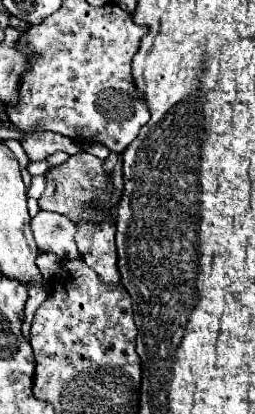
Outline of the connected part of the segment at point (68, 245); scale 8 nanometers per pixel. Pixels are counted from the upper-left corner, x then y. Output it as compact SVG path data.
M39 211L31 219L31 231L39 251L55 253L63 261L83 261L83 253L75 243L77 225L73 225L73 221L69 221L65 215Z

